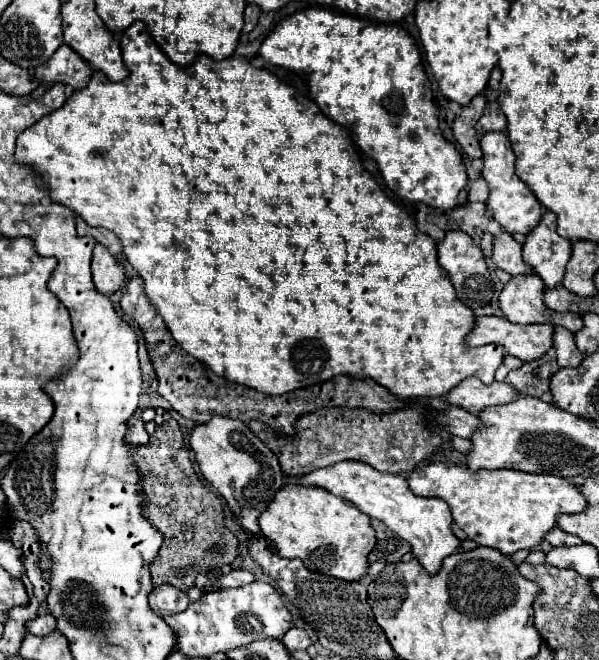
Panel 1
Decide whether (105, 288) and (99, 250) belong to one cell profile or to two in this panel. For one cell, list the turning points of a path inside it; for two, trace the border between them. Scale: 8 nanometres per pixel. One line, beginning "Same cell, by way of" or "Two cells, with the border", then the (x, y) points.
Same cell, by way of (103, 269)

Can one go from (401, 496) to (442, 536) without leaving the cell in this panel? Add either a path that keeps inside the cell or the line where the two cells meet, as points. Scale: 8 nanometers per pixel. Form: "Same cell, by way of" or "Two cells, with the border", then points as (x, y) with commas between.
Same cell, by way of (441, 537)

